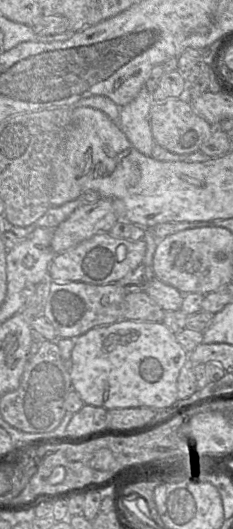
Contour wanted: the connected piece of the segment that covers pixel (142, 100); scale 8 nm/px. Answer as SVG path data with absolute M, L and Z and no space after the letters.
M145 84L137 96L120 108L118 125L129 142L140 153L151 156L154 146L150 126L150 109L153 104Z

